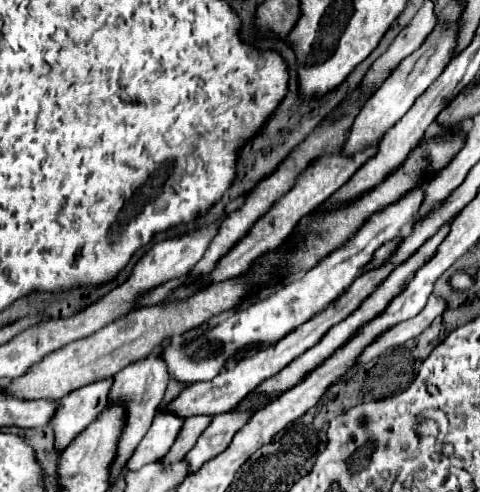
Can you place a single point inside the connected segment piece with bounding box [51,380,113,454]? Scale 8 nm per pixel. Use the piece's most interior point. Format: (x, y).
(73, 413)

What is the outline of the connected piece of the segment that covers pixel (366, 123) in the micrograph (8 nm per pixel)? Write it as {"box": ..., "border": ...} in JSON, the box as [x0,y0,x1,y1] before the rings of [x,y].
{"box":[345,20,461,154],"border":[[[439,20],[437,26],[433,28],[431,36],[427,36],[427,40],[421,44],[421,48],[417,48],[413,54],[409,54],[405,60],[401,60],[401,64],[391,72],[391,76],[385,80],[385,84],[375,92],[375,96],[357,114],[353,128],[349,132],[349,138],[347,138],[347,148],[345,148],[347,154],[355,154],[355,152],[367,148],[373,140],[381,138],[391,126],[397,124],[397,120],[403,116],[403,112],[407,112],[407,108],[411,108],[411,104],[439,78],[439,74],[445,70],[447,62],[455,54],[459,24],[461,24],[461,20],[457,20],[455,24],[447,24],[447,22]]]}

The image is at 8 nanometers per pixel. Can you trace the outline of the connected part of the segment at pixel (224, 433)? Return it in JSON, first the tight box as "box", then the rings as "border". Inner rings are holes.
{"box":[187,412,247,474],"border":[[[223,412],[211,420],[211,424],[201,432],[195,446],[187,452],[187,474],[195,474],[201,466],[229,448],[235,432],[247,422],[247,416],[235,416],[235,412]]]}

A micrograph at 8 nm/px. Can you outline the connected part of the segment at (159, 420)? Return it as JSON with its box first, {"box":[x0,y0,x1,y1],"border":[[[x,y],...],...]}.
{"box":[125,414,183,472],"border":[[[157,414],[153,418],[149,432],[143,436],[143,440],[135,448],[133,456],[127,460],[125,468],[133,472],[133,470],[143,468],[145,464],[161,460],[169,452],[171,444],[175,442],[181,426],[183,426],[183,420],[179,420],[177,416]]]}

